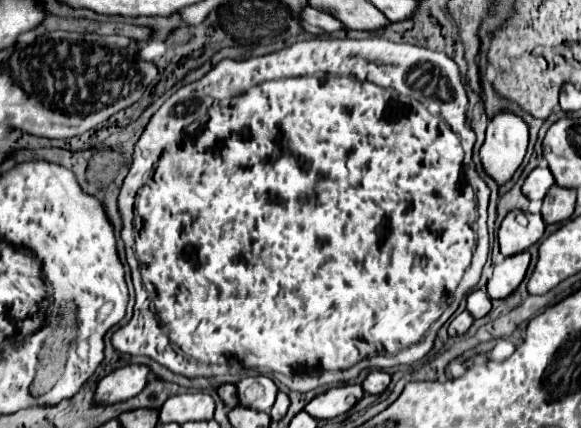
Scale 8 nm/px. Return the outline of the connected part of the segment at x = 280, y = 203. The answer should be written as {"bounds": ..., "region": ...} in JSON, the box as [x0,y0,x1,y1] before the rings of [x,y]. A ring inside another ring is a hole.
{"bounds":[112,38,490,392],"region":[[[384,38],[296,42],[290,48],[258,58],[240,62],[222,60],[200,80],[182,86],[146,124],[134,146],[132,166],[118,196],[118,210],[122,218],[120,234],[125,243],[127,262],[132,268],[136,306],[132,320],[112,334],[112,346],[130,356],[148,356],[186,378],[270,370],[282,374],[282,382],[286,382],[290,390],[298,392],[346,382],[344,372],[362,360],[372,360],[374,352],[378,352],[378,356],[390,354],[384,356],[384,364],[394,366],[412,364],[424,358],[432,350],[434,338],[426,336],[426,340],[422,340],[422,336],[448,308],[450,290],[456,290],[462,278],[464,294],[476,286],[482,276],[482,266],[489,257],[486,208],[490,188],[478,176],[472,161],[476,135],[468,126],[466,108],[466,88],[458,64],[452,58],[422,46],[394,44]],[[386,172],[398,172],[398,182],[388,182]]]}

